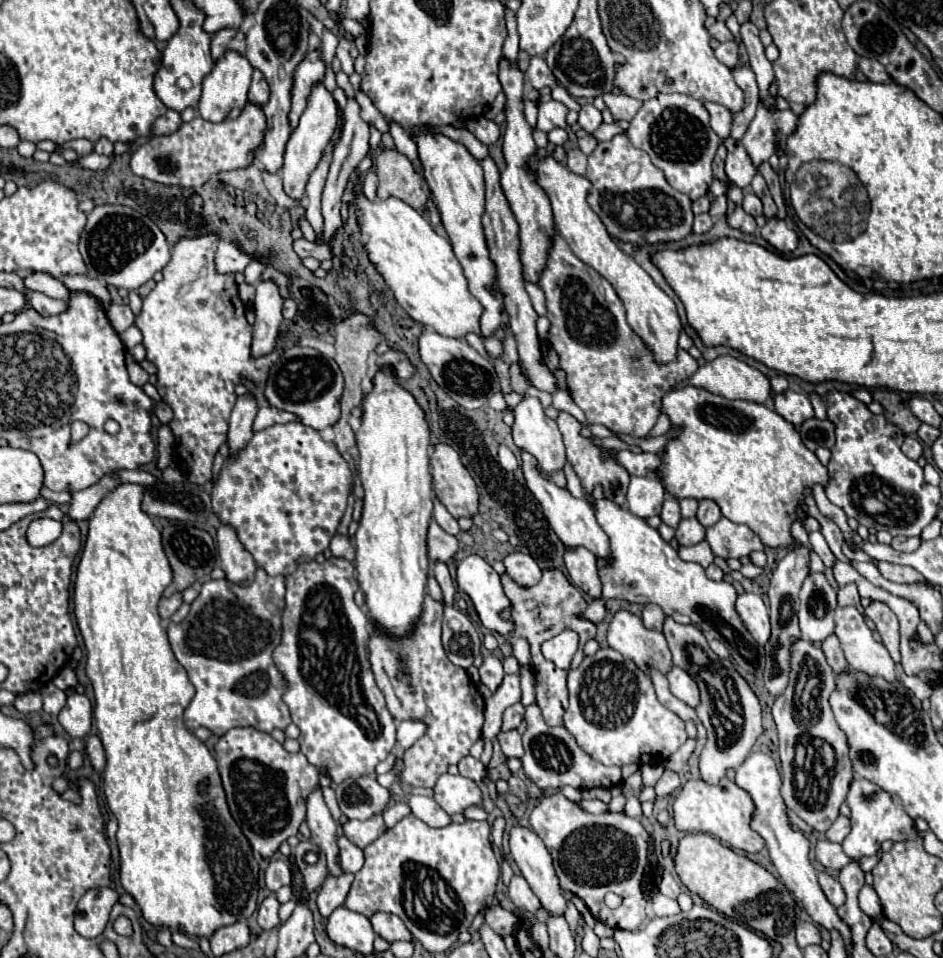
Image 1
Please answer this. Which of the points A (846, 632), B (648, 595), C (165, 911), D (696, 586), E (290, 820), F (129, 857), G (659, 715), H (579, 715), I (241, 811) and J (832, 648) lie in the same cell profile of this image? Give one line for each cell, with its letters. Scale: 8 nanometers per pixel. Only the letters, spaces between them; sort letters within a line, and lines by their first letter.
A
B D
C F
E I
G H
J

